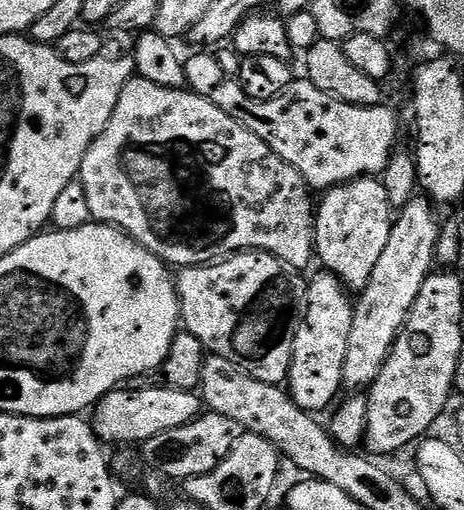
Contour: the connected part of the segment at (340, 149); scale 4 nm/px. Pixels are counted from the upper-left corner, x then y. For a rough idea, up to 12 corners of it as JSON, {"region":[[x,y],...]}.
{"region":[[216,55],[188,91],[231,114],[324,194],[377,178],[401,124],[295,78],[256,100]]}

